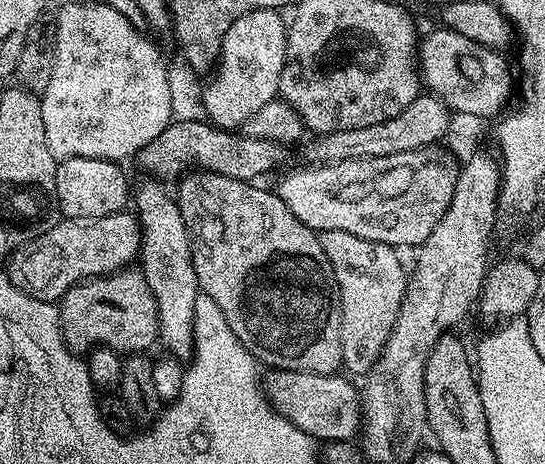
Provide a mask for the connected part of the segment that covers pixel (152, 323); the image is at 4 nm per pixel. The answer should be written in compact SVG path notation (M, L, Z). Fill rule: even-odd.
M124 269L114 271L111 275L98 275L96 279L86 279L83 283L75 283L73 289L69 289L63 294L62 299L58 300L59 308L59 324L63 330L63 340L68 349L72 353L87 353L96 347L108 347L114 351L122 353L124 356L134 355L136 353L147 353L152 349L151 346L156 346L159 337L159 314L157 313L157 301L153 297L153 289L149 289L149 281L143 276L142 270L139 269Z

